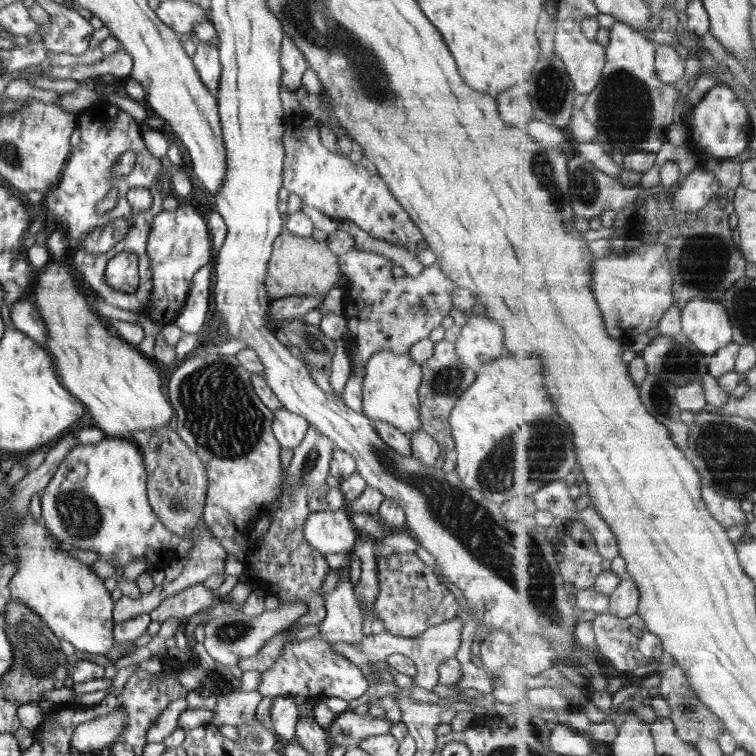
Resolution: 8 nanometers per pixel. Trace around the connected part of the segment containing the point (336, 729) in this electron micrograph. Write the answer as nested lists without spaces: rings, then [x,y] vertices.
[[[346,710],[337,715],[327,732],[332,749],[337,746],[352,748],[368,737],[390,733],[390,727],[388,714],[383,717],[373,717],[370,713],[357,714],[354,710]]]

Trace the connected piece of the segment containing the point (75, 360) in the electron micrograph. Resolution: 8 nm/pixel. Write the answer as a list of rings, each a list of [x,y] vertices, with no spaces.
[[[58,264],[46,266],[36,282],[34,302],[49,330],[46,350],[56,363],[62,384],[86,407],[88,414],[94,420],[95,428],[102,430],[106,437],[140,441],[141,432],[162,429],[170,423],[173,418],[173,408],[162,392],[162,378],[158,374],[156,362],[144,357],[139,347],[118,336],[110,335],[106,326],[100,321],[101,316],[92,307],[91,298],[78,290],[78,284],[74,282],[68,268]]]

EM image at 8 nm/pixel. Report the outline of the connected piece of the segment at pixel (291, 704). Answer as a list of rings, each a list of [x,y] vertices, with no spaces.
[[[292,696],[271,697],[270,716],[272,730],[279,738],[295,740],[295,726],[299,721],[299,707]]]

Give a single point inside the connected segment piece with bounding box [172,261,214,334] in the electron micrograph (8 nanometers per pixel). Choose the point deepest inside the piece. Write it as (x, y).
(196, 310)

